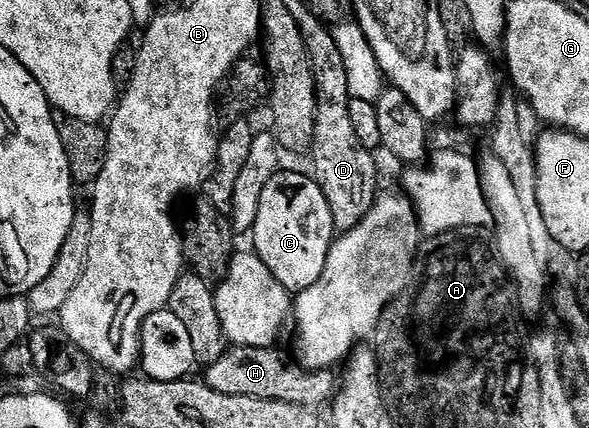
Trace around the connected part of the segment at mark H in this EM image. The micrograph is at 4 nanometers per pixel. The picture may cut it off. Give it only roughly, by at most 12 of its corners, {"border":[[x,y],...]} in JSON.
{"border":[[231,346],[204,385],[320,409],[334,397],[330,369],[289,366],[279,349]]}

